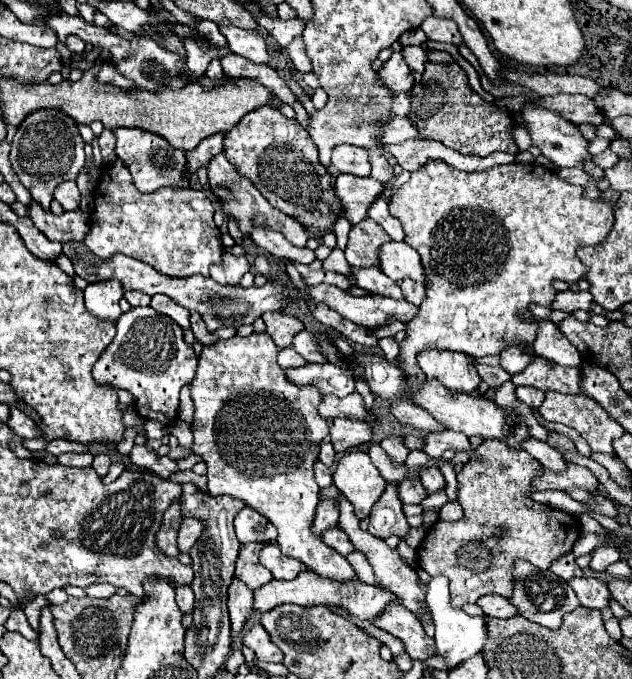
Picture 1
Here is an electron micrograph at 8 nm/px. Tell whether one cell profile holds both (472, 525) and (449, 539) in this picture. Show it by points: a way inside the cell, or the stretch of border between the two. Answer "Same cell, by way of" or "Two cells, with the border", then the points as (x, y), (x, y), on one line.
Same cell, by way of (458, 533)

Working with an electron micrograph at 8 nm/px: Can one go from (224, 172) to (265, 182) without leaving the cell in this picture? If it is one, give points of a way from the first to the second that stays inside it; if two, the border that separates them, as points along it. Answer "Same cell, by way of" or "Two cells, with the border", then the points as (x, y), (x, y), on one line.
Two cells, with the border (222, 152), (228, 158), (229, 163), (237, 168), (241, 177), (246, 177), (249, 181), (252, 181), (253, 185), (263, 194), (263, 197), (275, 208)

